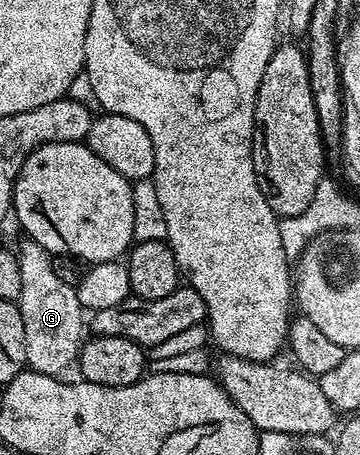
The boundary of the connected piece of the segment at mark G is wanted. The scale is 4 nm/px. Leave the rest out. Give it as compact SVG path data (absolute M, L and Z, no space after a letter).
M26 238L23 241L23 244L16 248L20 262L20 298L16 303L24 318L26 363L35 372L61 377L66 374L62 372L75 367L78 353L82 350L84 309L77 287L71 281L56 275L52 254L35 240Z

